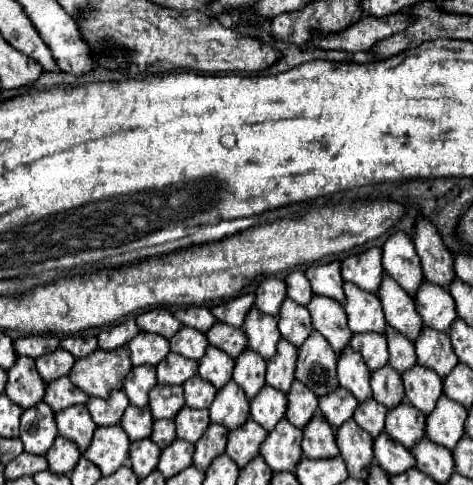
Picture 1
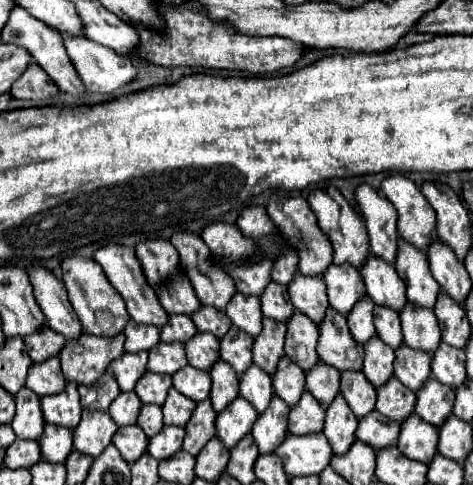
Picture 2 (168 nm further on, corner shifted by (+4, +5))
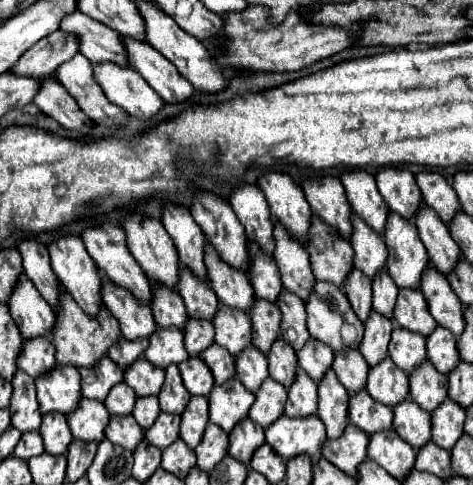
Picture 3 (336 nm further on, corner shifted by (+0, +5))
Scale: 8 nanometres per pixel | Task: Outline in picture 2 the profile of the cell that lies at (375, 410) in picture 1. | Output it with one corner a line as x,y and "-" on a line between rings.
362,371
340,373
340,393
358,417
364,417
374,409
376,389

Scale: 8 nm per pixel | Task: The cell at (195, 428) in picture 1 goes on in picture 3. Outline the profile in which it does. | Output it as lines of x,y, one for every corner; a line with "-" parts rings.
170,365
166,369
166,381
162,385
162,391
158,395
160,399
160,409
164,413
172,413
172,415
182,415
184,407
188,405
188,399
192,395
186,391
186,387
182,385
182,377
176,365

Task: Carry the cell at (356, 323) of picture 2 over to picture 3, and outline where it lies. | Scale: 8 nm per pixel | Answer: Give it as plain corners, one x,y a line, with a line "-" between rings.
354,269
344,283
344,291
358,319
366,323
372,311
372,281
368,281
368,277
364,277
360,271

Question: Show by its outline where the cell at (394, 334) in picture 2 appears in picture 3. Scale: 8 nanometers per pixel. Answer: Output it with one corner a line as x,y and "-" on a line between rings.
380,271
372,287
374,287
374,295
372,295
374,311
384,315
386,319
392,319
392,311
394,311
396,297
398,297
398,287
396,283
392,283
392,277
388,275
388,271

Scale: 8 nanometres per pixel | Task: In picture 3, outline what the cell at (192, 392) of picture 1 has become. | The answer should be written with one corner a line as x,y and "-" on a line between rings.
190,357
188,361
178,365
182,373
184,387
190,391
190,395
208,395
214,387
212,371
208,371
208,365
204,365
202,359

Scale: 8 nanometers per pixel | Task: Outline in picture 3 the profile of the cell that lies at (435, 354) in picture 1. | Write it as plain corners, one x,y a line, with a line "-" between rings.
400,289
398,293
398,301
394,307
394,321
396,325
420,333
424,337
428,337
438,327
426,307
422,291
408,291
408,289

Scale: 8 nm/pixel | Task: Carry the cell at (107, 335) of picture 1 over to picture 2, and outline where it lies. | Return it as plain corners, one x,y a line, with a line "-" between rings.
66,257
62,261
62,281
68,289
70,303
84,327
84,331
100,337
114,337
122,333
126,321
130,319
124,299
120,293
108,283
104,271
100,265
94,263
94,259
88,257

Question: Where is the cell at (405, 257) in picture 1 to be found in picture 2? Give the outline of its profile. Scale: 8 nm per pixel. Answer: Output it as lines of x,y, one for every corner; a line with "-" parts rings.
370,185
356,189
356,203
370,237
370,251
388,263
394,263
398,249
396,231
396,209

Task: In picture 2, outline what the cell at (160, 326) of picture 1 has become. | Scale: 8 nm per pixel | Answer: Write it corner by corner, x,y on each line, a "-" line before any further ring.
106,245
102,249
98,249
94,253
94,261
100,263
100,267
104,269
108,281
116,287
116,291
122,295
122,299
126,301
126,309
128,309
128,315
136,321
136,323
146,323
146,325
156,325
156,327
162,327
166,323
166,311
164,307
158,303
158,297
156,293
152,291
152,287
148,285
144,273
142,273
142,267
134,255
134,249
130,247
124,247
124,245

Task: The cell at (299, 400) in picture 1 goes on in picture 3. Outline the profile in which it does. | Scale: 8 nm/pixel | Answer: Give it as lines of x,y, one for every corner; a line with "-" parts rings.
278,337
266,357
268,357
270,377
280,381
284,387
290,387
298,373
298,359
294,349
288,343
284,343
284,339

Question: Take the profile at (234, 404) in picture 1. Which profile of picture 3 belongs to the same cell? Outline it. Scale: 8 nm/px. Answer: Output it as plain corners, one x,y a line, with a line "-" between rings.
216,343
208,347
208,351
200,353
200,359
210,367
216,385
224,385
226,381
232,381
236,377
236,363
234,357
228,355
224,347
218,347

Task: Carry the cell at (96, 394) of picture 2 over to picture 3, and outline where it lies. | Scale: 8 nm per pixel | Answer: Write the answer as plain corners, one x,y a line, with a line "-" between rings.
100,359
100,363
92,369
80,369
82,375
82,397
86,399
96,399
96,401
104,401
108,391
124,381
124,373
120,367
116,367
116,363
112,363
112,359

